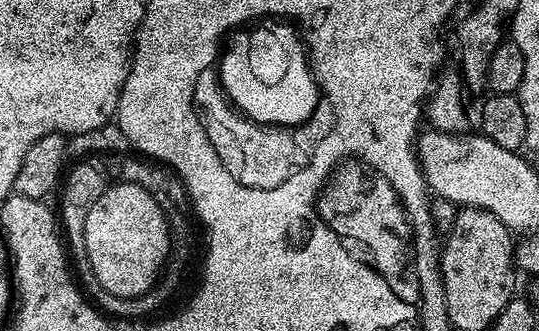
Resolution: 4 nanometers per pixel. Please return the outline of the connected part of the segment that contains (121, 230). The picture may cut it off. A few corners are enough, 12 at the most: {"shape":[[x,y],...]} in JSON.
{"shape":[[112,182],[85,253],[117,298],[156,286],[171,252],[162,206]]}

